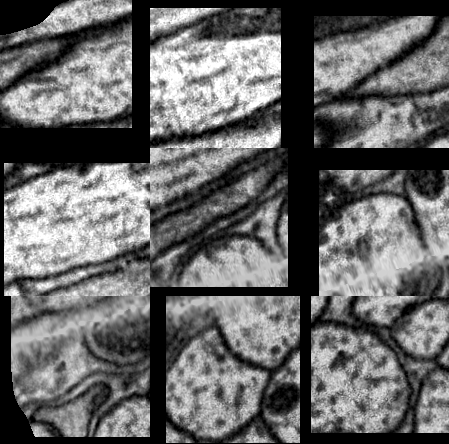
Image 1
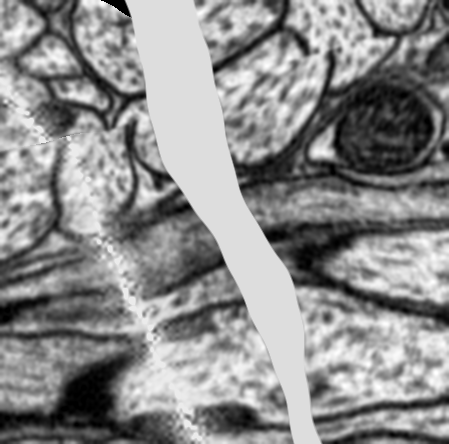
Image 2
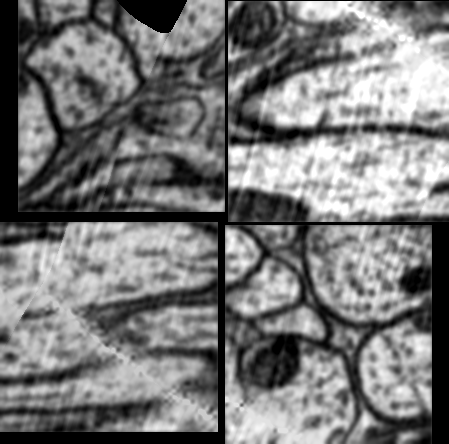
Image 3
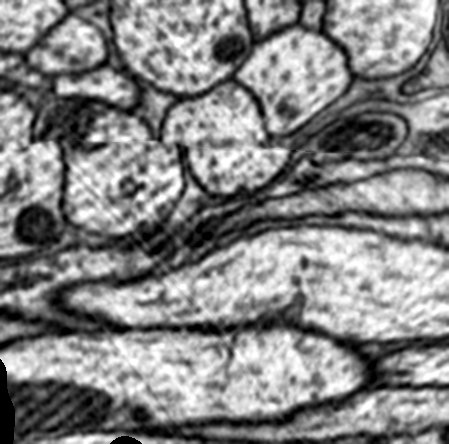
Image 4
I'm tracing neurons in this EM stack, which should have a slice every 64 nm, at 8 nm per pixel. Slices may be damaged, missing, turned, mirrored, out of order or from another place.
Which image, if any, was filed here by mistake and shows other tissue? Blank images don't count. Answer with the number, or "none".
none

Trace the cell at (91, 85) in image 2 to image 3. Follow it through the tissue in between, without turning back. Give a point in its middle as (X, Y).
(303, 320)

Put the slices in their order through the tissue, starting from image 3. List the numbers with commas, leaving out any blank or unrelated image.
3, 4, 1, 2

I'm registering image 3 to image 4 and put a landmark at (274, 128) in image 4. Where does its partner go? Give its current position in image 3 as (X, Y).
(65, 117)

